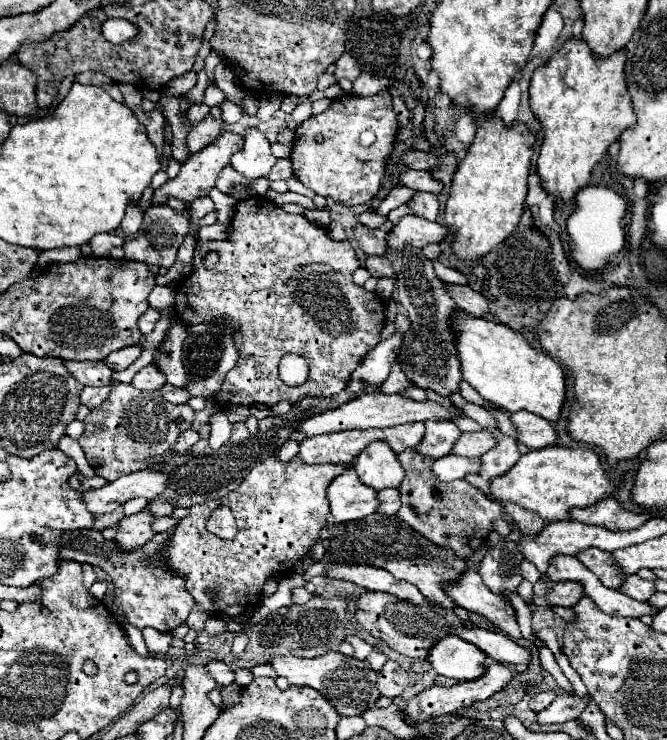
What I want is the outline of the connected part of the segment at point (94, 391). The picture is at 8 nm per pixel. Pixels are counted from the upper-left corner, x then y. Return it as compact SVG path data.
M86 386L82 390L82 394L80 394L80 402L84 406L88 406L88 408L96 408L96 406L100 406L108 398L110 390L112 390L112 386L102 386L102 388L90 388L90 386Z

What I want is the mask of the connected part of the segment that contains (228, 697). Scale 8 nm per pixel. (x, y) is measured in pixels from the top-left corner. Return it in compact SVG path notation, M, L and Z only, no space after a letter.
M232 684L228 688L222 688L220 694L222 694L222 706L220 710L230 710L232 706L236 706L240 702L240 686L238 684Z

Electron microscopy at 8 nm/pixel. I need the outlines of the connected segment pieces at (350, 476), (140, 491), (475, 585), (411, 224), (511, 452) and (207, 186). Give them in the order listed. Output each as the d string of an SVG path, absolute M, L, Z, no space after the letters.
M346 466L344 474L340 474L332 482L332 486L328 488L328 500L334 524L366 518L376 512L380 504L376 490L364 486L352 466Z
M166 468L132 472L132 474L126 474L110 484L106 484L104 488L88 490L84 494L84 502L86 502L88 510L92 510L92 514L96 514L96 516L112 512L118 506L122 506L124 502L138 498L138 496L152 502L156 496L160 496L164 492L172 474L174 474L174 470L166 470Z
M466 570L466 574L458 578L458 582L446 586L446 592L462 608L478 612L484 618L488 618L506 636L514 640L522 638L516 622L516 610L500 594L488 590L476 570Z
M404 216L396 228L388 234L388 246L392 250L400 250L404 244L412 244L416 248L424 248L426 244L440 244L450 230L444 224L424 220L420 216Z
M488 428L492 434L496 434L498 438L498 446L496 450L490 450L488 454L482 456L482 472L478 476L468 476L468 482L472 482L476 488L482 490L482 494L486 498L490 496L490 482L492 478L498 478L502 474L506 474L520 458L516 442L508 436L504 436L498 428Z
M224 132L224 134L220 134L210 146L206 146L204 150L192 154L192 156L182 164L180 174L178 174L174 180L168 180L160 190L154 192L152 204L166 204L166 198L168 198L168 196L174 196L174 198L182 200L184 204L190 204L192 200L196 200L196 198L200 198L200 196L208 196L210 190L214 188L216 180L218 180L220 170L230 164L232 154L236 154L236 152L240 150L240 146L244 146L242 136L238 136L238 134L234 134L234 132Z

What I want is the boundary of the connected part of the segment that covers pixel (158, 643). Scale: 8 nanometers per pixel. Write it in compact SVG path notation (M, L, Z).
M144 628L142 634L144 634L148 650L152 650L152 652L166 652L170 648L170 640L172 640L170 632L160 632L156 628Z

